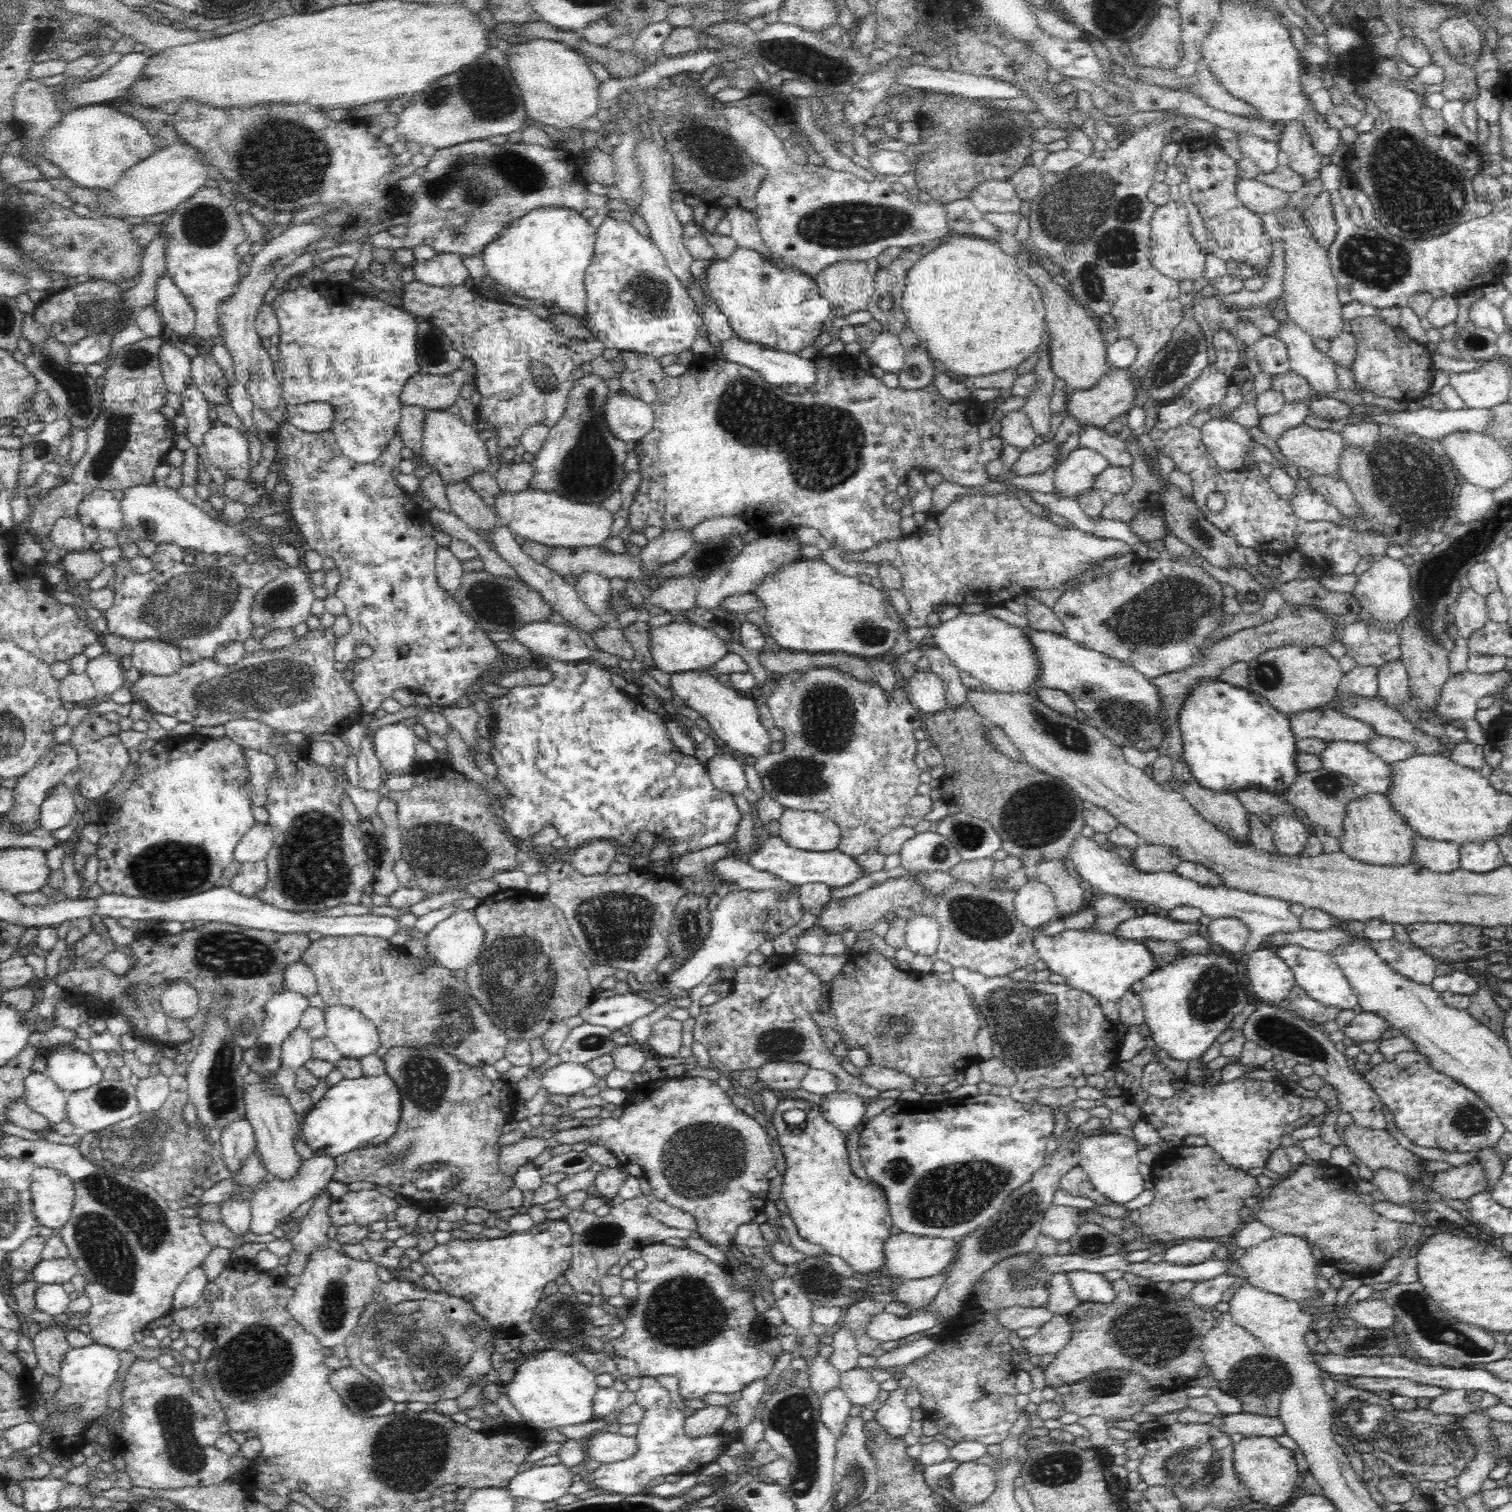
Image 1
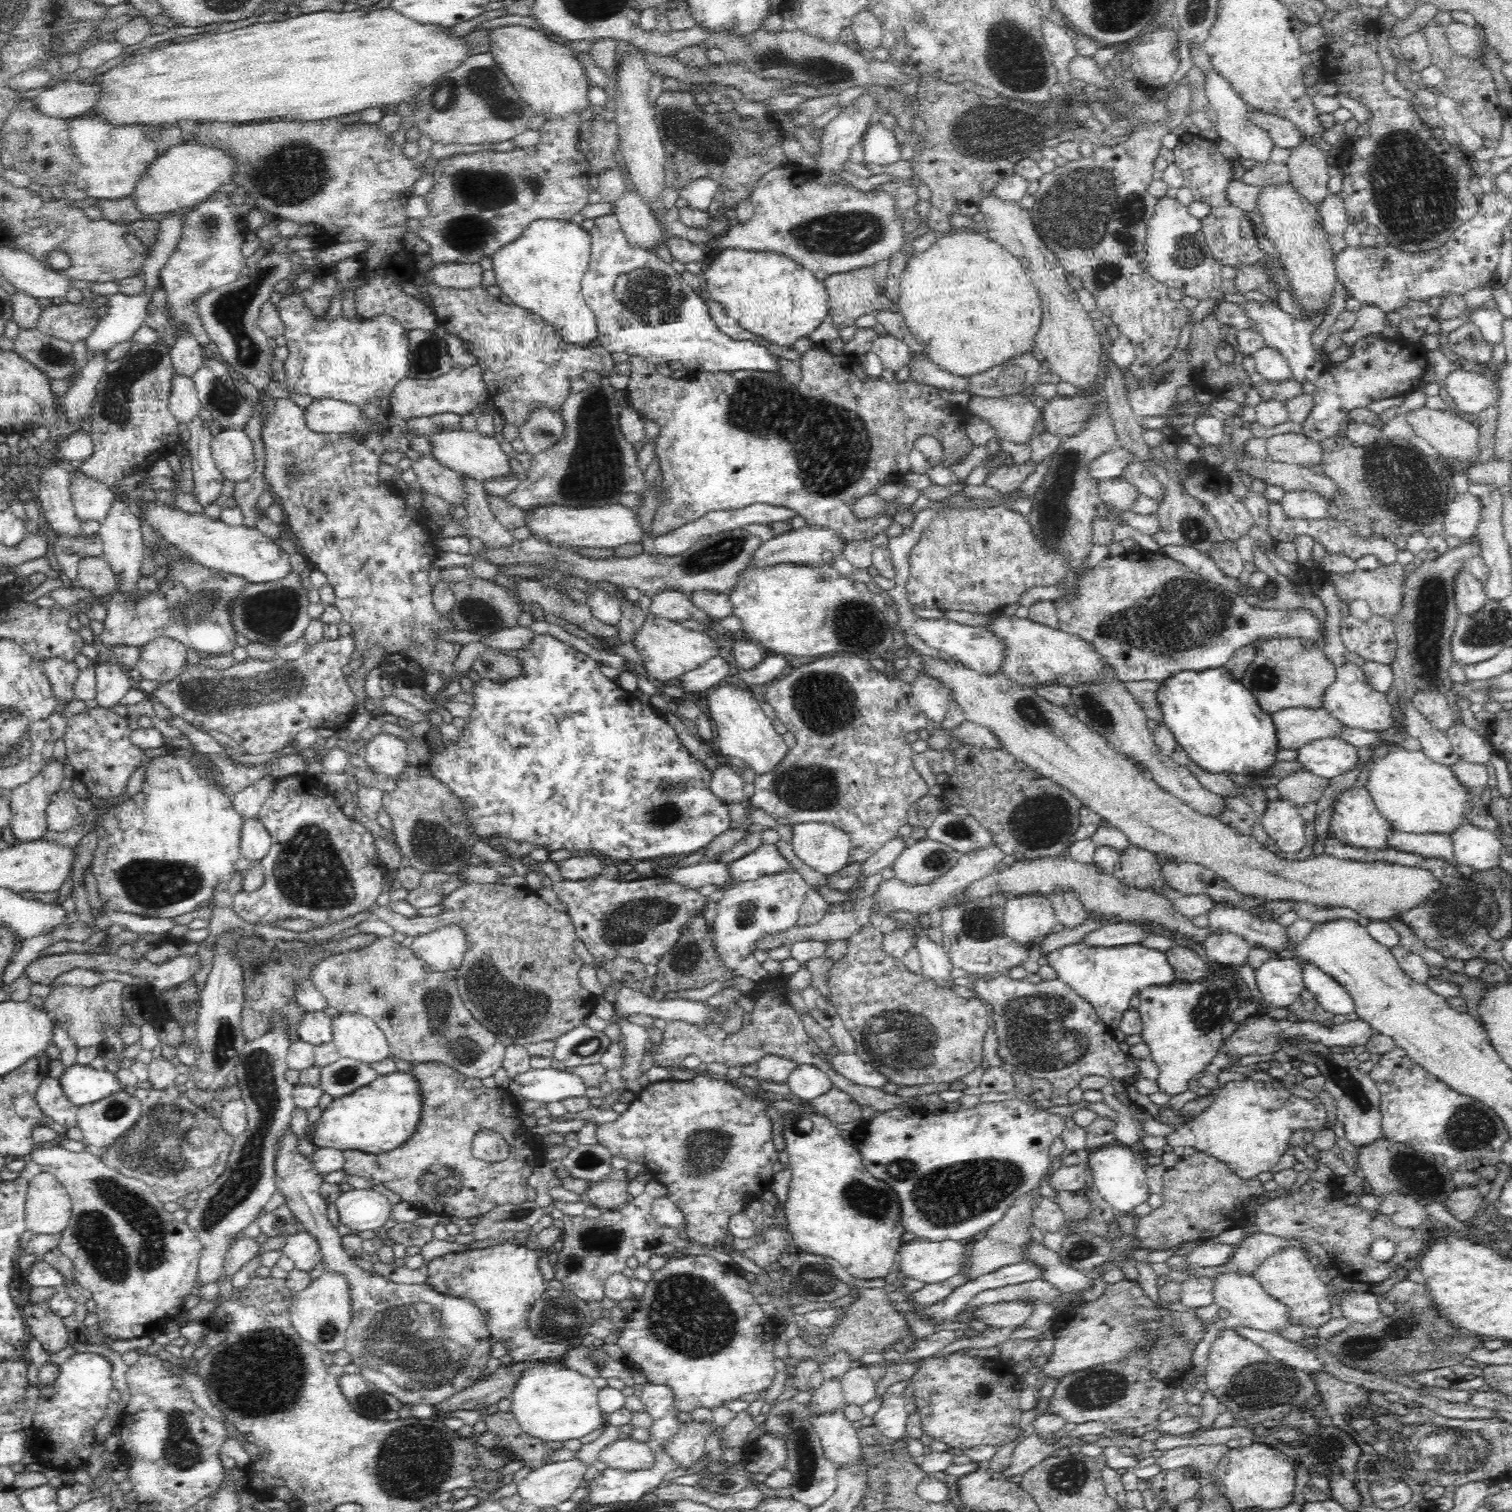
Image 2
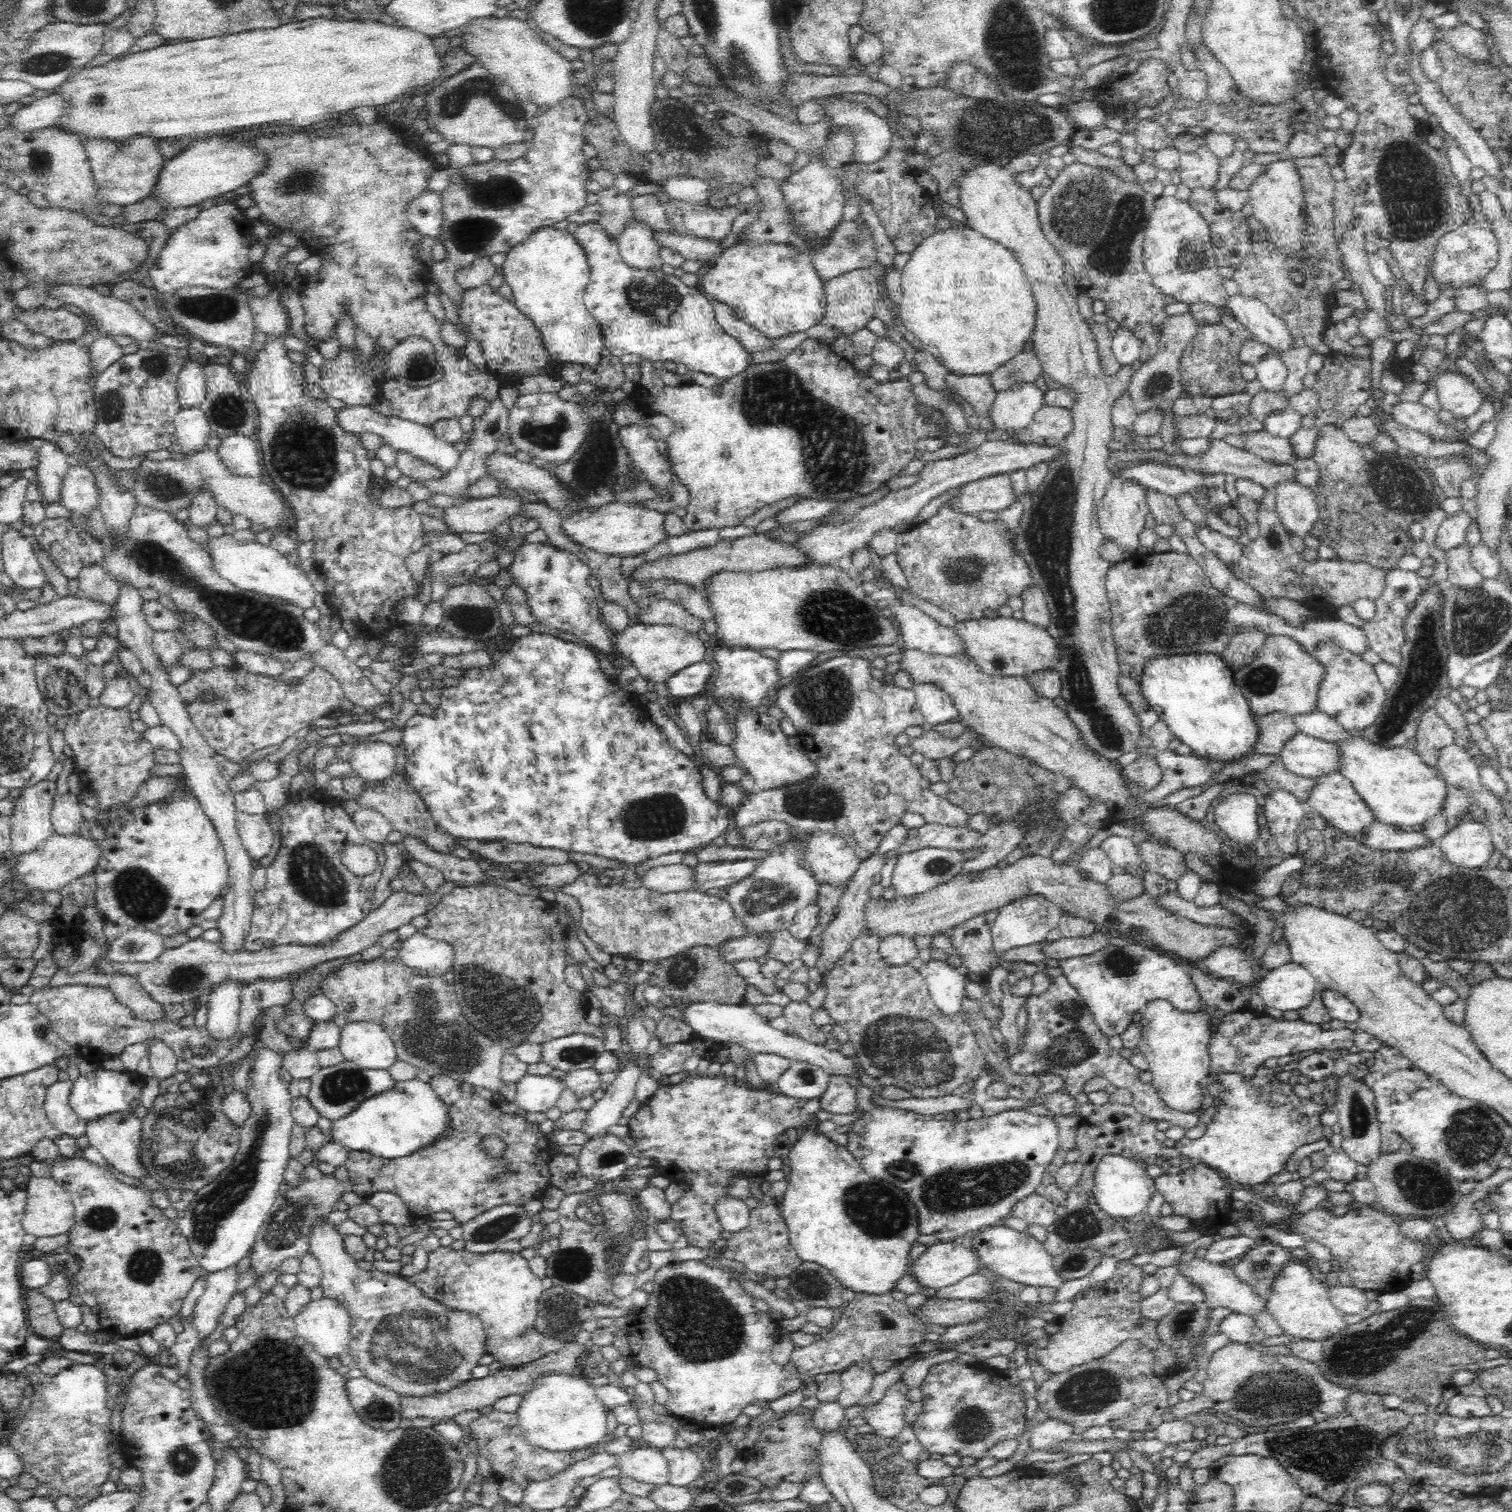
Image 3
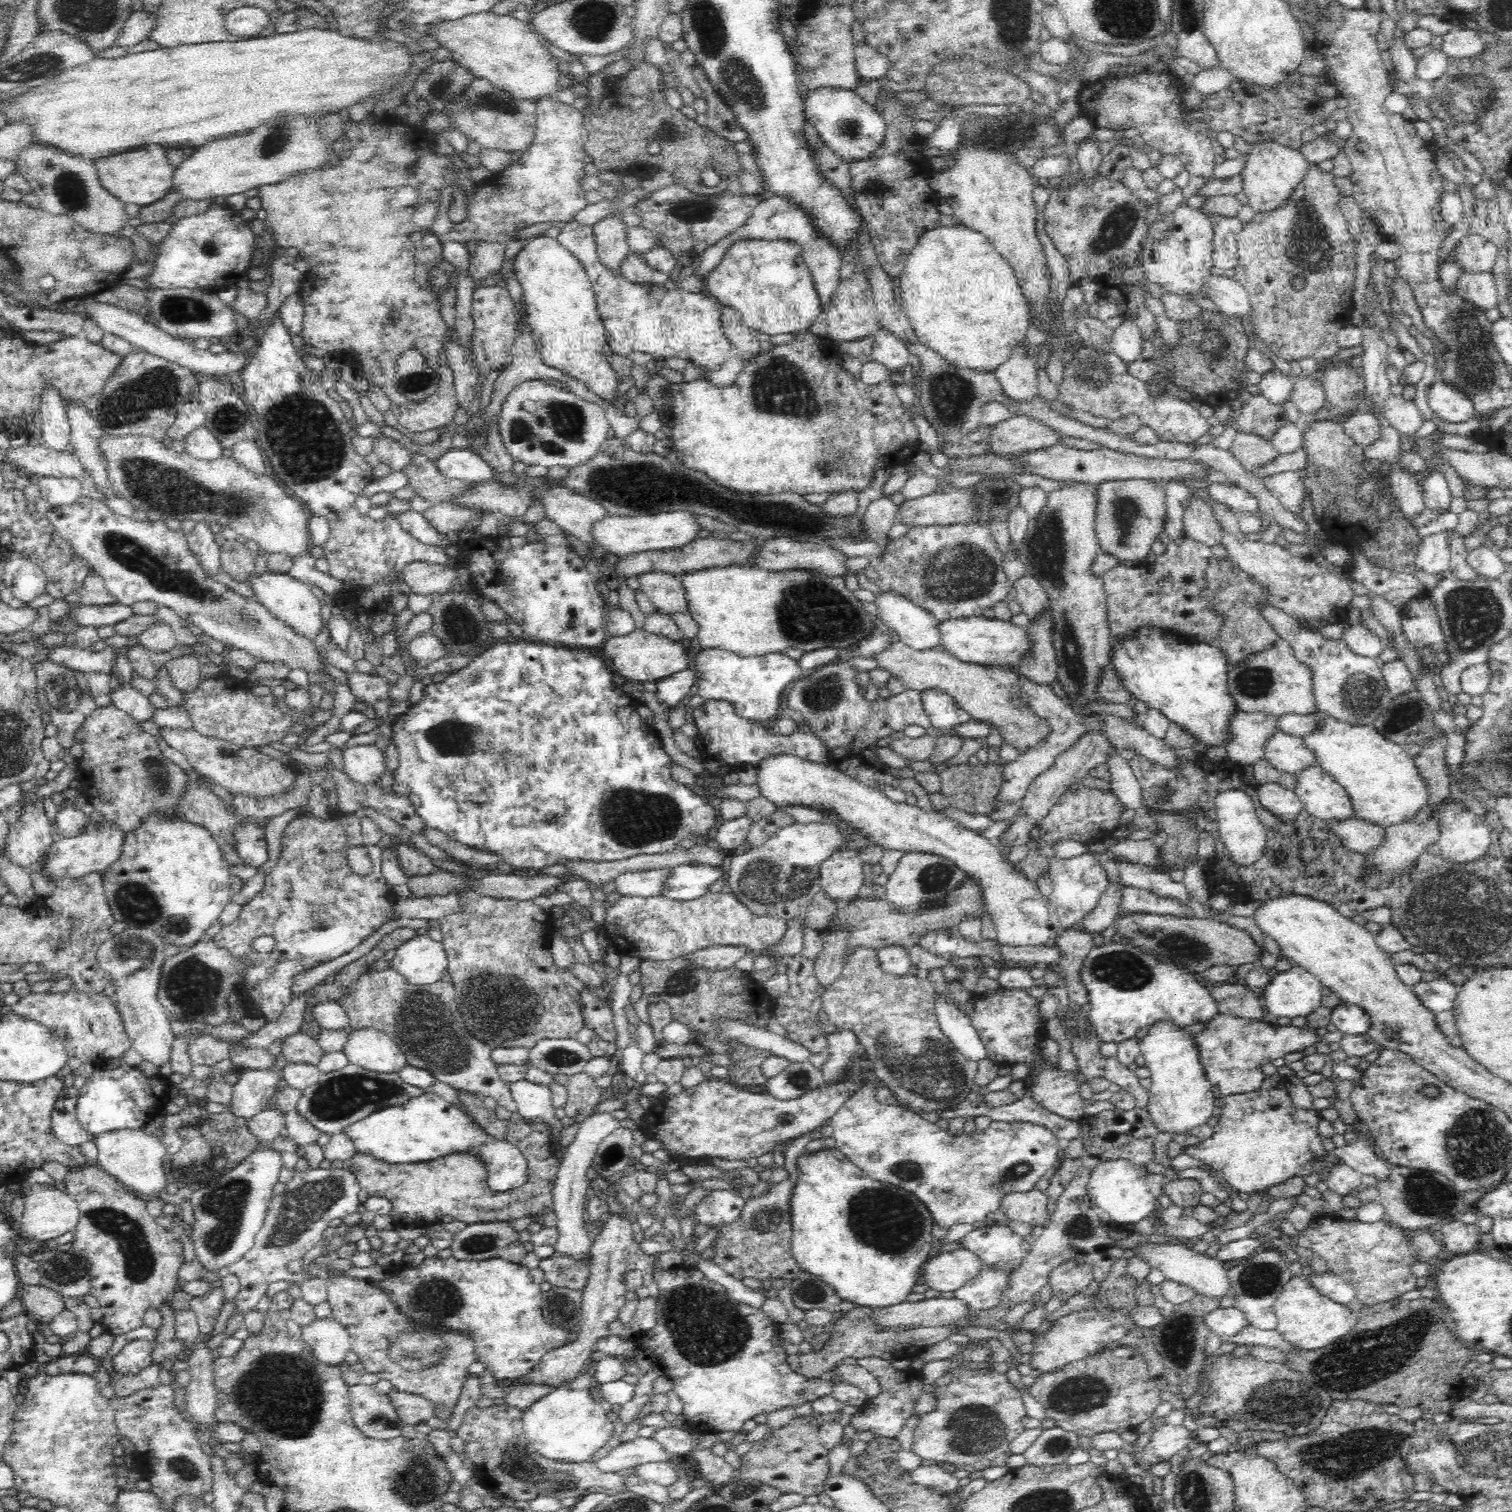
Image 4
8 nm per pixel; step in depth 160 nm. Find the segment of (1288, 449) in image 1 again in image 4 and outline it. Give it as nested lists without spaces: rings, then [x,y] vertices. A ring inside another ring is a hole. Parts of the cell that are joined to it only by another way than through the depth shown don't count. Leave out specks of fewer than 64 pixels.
[[[1236,432],[1225,447],[1248,472],[1254,472],[1255,469],[1266,464],[1266,461],[1273,461],[1277,457],[1271,441],[1255,434]]]

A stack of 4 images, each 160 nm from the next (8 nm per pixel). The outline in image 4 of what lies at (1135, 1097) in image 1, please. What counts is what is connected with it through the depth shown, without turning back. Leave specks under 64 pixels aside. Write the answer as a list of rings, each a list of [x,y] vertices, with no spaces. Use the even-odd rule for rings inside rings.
[[[1275,1073],[1264,1076],[1263,1084],[1252,1093],[1222,1099],[1220,1120],[1212,1127],[1214,1135],[1206,1141],[1192,1141],[1185,1153],[1220,1170],[1225,1182],[1244,1197],[1268,1190],[1290,1178],[1312,1174],[1317,1162],[1327,1156],[1318,1124],[1320,1112],[1298,1108],[1287,1090],[1287,1079]]]

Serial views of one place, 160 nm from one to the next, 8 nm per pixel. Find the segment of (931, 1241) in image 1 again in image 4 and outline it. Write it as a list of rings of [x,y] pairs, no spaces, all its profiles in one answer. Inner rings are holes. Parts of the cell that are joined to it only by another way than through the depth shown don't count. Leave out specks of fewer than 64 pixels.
[[[967,1248],[935,1252],[924,1267],[922,1283],[938,1292],[956,1292],[983,1269],[977,1254]]]

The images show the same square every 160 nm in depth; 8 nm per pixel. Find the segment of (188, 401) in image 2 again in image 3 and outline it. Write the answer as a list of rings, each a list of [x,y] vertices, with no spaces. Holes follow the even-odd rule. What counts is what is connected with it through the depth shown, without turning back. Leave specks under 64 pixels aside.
[[[184,408],[174,418],[174,441],[182,446],[184,454],[196,454],[208,449],[212,435],[210,423],[201,408]]]

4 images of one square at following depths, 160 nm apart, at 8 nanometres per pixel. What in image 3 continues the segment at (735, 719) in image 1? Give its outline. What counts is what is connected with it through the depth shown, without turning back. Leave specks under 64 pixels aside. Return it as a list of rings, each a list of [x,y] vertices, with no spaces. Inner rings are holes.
[[[743,709],[736,713],[737,732],[736,743],[732,750],[738,762],[743,763],[750,776],[754,777],[756,792],[766,792],[812,782],[818,776],[818,765],[802,751],[788,744],[786,734],[782,732],[780,720],[758,713],[757,710]]]

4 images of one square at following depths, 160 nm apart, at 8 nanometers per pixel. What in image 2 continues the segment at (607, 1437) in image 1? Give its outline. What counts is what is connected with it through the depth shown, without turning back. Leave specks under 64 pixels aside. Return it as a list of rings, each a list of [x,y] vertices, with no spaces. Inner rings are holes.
[[[622,1436],[605,1446],[597,1459],[604,1462],[607,1468],[638,1472],[654,1468],[656,1453],[646,1442]]]

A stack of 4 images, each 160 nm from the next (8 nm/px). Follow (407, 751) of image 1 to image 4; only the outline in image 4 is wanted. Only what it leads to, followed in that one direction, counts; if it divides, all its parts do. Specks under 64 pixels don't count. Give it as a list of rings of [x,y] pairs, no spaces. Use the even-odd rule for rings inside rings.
[[[375,745],[343,748],[344,772],[358,784],[376,783],[386,772],[384,751]]]

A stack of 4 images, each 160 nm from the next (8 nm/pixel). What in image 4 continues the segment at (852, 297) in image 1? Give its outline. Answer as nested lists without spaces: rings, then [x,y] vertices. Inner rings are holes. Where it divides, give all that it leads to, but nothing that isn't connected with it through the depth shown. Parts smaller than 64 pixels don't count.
[[[855,271],[850,278],[840,281],[834,294],[832,294],[830,310],[823,315],[822,319],[827,324],[827,337],[830,340],[856,342],[864,340],[866,336],[873,336],[880,329],[881,324],[868,277]]]

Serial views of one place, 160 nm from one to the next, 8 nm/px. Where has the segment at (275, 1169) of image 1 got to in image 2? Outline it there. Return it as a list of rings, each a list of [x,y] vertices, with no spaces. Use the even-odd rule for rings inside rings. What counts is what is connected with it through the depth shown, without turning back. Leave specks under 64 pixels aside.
[[[289,1130],[289,1134],[283,1139],[281,1143],[281,1150],[279,1151],[277,1161],[276,1161],[276,1186],[278,1190],[282,1192],[283,1196],[286,1199],[286,1204],[289,1205],[289,1208],[294,1212],[296,1219],[302,1223],[303,1230],[309,1232],[309,1235],[318,1243],[320,1247],[320,1252],[322,1255],[322,1266],[324,1266],[323,1272],[328,1274],[337,1274],[338,1276],[344,1277],[344,1280],[348,1283],[348,1290],[350,1295],[351,1309],[352,1309],[352,1318],[347,1330],[346,1344],[345,1349],[351,1357],[351,1362],[354,1363],[357,1367],[360,1368],[360,1374],[362,1378],[366,1379],[366,1382],[374,1383],[374,1386],[378,1387],[378,1390],[383,1390],[388,1394],[391,1394],[393,1397],[396,1397],[402,1401],[405,1405],[414,1405],[414,1404],[436,1404],[446,1400],[454,1392],[458,1392],[463,1388],[468,1388],[475,1380],[478,1380],[482,1377],[481,1370],[483,1366],[486,1366],[486,1362],[492,1358],[491,1356],[491,1346],[494,1343],[493,1338],[490,1336],[489,1330],[486,1326],[486,1319],[483,1317],[483,1314],[479,1311],[479,1308],[476,1308],[470,1300],[456,1298],[452,1296],[446,1296],[446,1294],[440,1294],[434,1289],[429,1287],[426,1284],[405,1284],[405,1283],[396,1283],[388,1278],[382,1277],[378,1273],[366,1272],[362,1266],[358,1266],[358,1262],[348,1254],[348,1251],[344,1249],[342,1245],[342,1235],[338,1233],[338,1227],[332,1224],[332,1220],[327,1216],[327,1206],[322,1192],[320,1192],[320,1185],[322,1183],[322,1174],[318,1172],[318,1169],[314,1168],[312,1165],[311,1158],[306,1158],[300,1155],[300,1152],[297,1150],[299,1141],[292,1135],[292,1131]]]

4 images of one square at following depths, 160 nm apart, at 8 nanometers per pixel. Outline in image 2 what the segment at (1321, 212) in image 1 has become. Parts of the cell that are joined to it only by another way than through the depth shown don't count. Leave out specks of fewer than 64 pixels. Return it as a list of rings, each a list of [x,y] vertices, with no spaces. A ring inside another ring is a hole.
[[[1334,192],[1317,208],[1322,228],[1327,234],[1328,243],[1335,255],[1338,256],[1348,248],[1344,238],[1349,224],[1344,199],[1339,193]]]

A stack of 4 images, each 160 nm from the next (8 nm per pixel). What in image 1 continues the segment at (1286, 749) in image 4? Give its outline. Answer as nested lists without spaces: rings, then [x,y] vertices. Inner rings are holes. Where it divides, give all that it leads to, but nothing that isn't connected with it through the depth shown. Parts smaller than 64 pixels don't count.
[[[1362,742],[1326,743],[1317,754],[1321,768],[1343,774],[1363,792],[1384,793],[1390,782],[1390,763],[1369,753]]]

